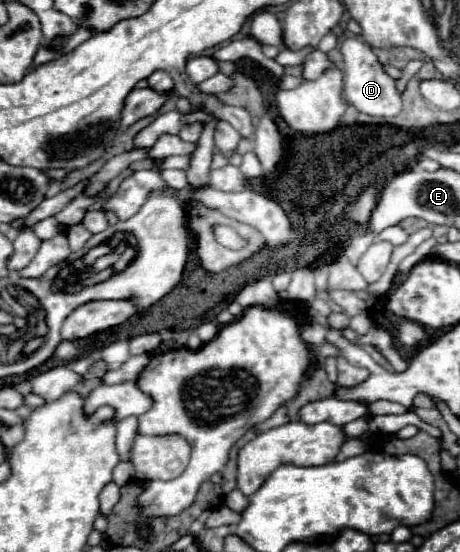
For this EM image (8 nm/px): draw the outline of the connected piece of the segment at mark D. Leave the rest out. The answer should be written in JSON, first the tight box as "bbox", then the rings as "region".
{"bbox":[341,36,401,116],"region":[[[347,36],[341,42],[341,54],[345,64],[345,100],[369,116],[397,116],[401,112],[401,94],[395,80],[385,72],[383,64],[375,56],[373,48],[357,36]]]}

